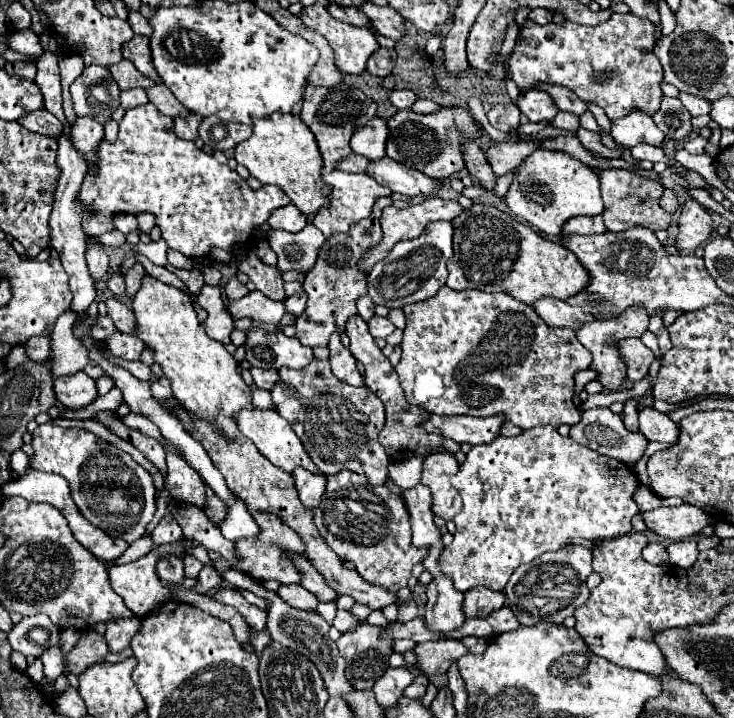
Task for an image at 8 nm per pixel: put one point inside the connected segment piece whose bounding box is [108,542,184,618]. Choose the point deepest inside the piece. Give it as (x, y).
(137, 583)

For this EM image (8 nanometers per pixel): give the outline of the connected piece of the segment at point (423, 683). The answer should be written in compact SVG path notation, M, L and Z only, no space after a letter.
M416 676L414 682L404 688L404 696L408 696L408 698L422 698L424 692L426 692L426 686L428 686L428 678L426 676Z

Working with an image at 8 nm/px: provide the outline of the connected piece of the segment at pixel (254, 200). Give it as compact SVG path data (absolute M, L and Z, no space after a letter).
M152 104L126 110L124 118L120 120L118 140L114 144L102 140L98 154L88 158L88 174L84 176L84 186L76 196L76 202L80 202L84 210L82 230L86 236L102 236L112 232L116 228L112 218L116 214L136 216L150 212L156 216L156 226L160 228L162 240L166 240L168 248L182 252L186 258L208 258L212 248L232 252L238 244L250 246L254 242L256 230L270 218L272 210L290 204L290 198L278 186L262 186L252 190L236 170L230 170L228 164L220 164L214 156L196 148L194 142L176 138L172 118L162 114Z

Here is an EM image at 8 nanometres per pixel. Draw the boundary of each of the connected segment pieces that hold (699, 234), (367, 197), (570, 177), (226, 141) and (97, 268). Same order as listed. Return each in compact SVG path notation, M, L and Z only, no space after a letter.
M688 200L680 214L680 232L676 246L680 248L680 254L694 254L694 250L712 236L714 226L710 214L694 200Z
M332 170L330 174L324 174L322 176L326 184L332 186L332 198L330 198L330 204L320 208L316 212L316 218L314 218L314 226L326 236L330 238L334 232L348 232L348 228L362 220L362 218L368 218L370 216L370 210L372 210L372 204L380 198L380 196L390 196L392 192L384 186L380 186L376 180L372 180L370 176L366 174L350 174L350 172L340 172L340 170Z
M542 148L534 150L514 170L514 180L508 194L504 196L504 202L512 214L524 218L530 226L538 228L546 236L558 236L562 224L574 216L594 216L602 214L604 210L600 184L592 168L566 152L552 152Z
M204 118L198 130L202 142L212 150L230 150L252 136L252 126L220 122L220 118Z
M98 244L88 246L86 260L88 260L88 268L90 268L94 282L104 282L108 278L108 256L102 252Z

